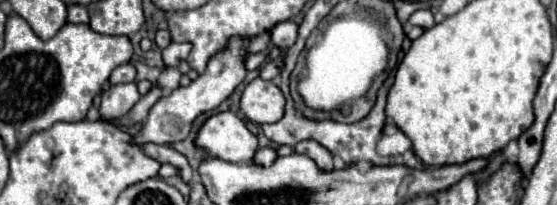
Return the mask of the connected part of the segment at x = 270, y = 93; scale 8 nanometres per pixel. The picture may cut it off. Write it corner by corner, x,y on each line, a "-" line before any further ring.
260,77
246,85
240,101
242,113
252,123
260,125
280,121
284,117
284,105
286,97
282,89
274,81
264,81

